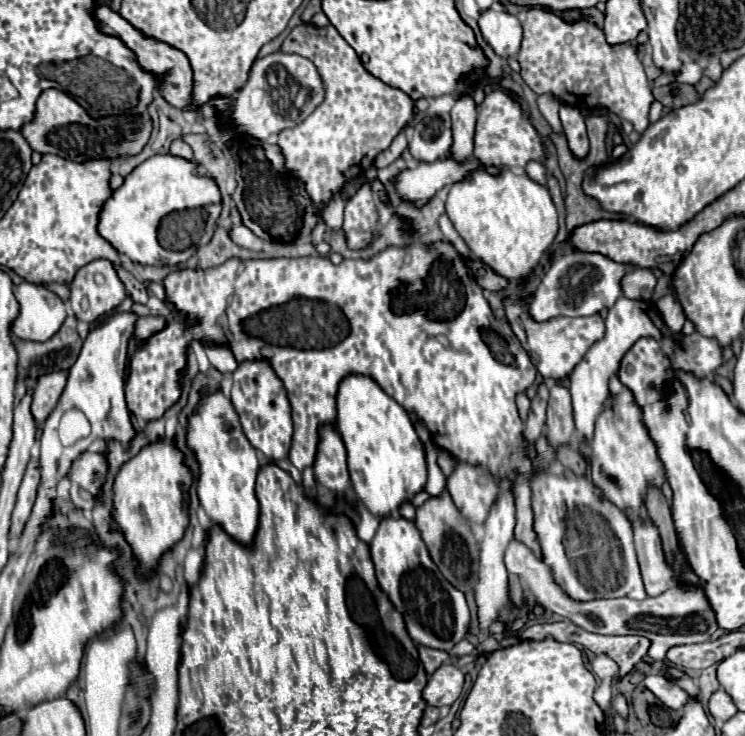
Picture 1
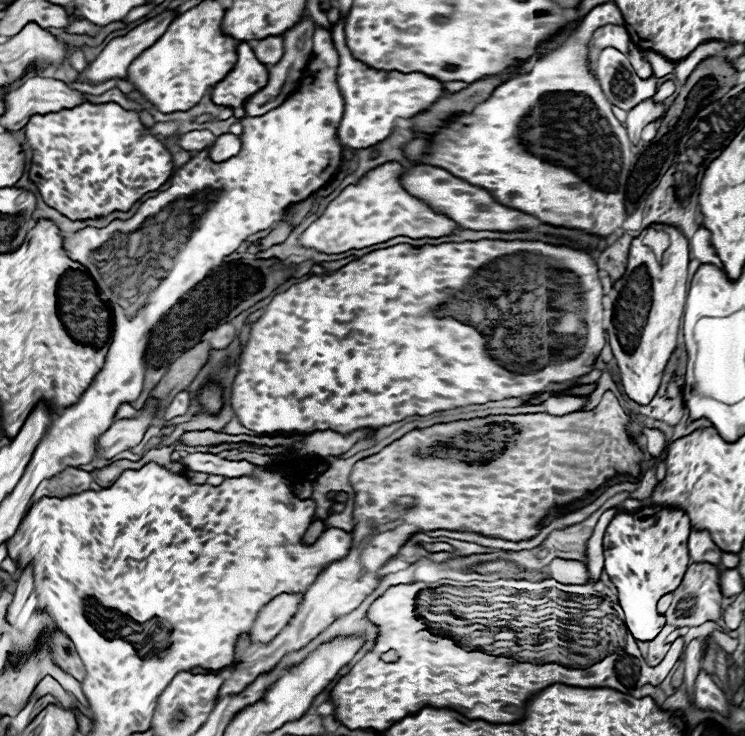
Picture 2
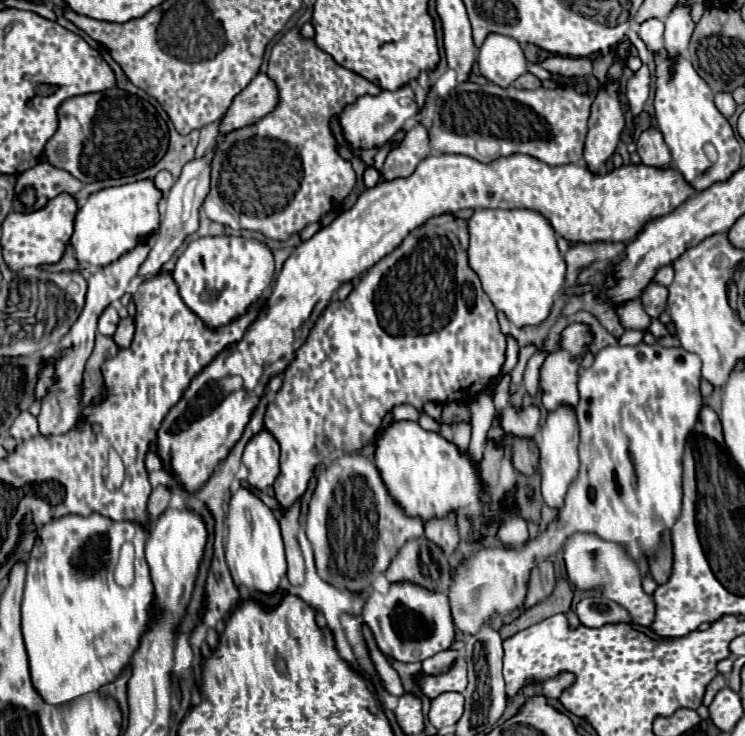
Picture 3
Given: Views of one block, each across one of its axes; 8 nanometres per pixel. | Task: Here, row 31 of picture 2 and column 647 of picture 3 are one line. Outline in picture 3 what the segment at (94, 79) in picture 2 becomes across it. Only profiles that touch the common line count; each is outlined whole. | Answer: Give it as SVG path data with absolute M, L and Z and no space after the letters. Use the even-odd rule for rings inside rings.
M650 128L650 130L642 132L636 146L638 146L638 156L642 158L642 162L646 166L652 166L658 170L672 168L670 150L668 150L666 142L662 140L662 134L658 132L658 128Z

